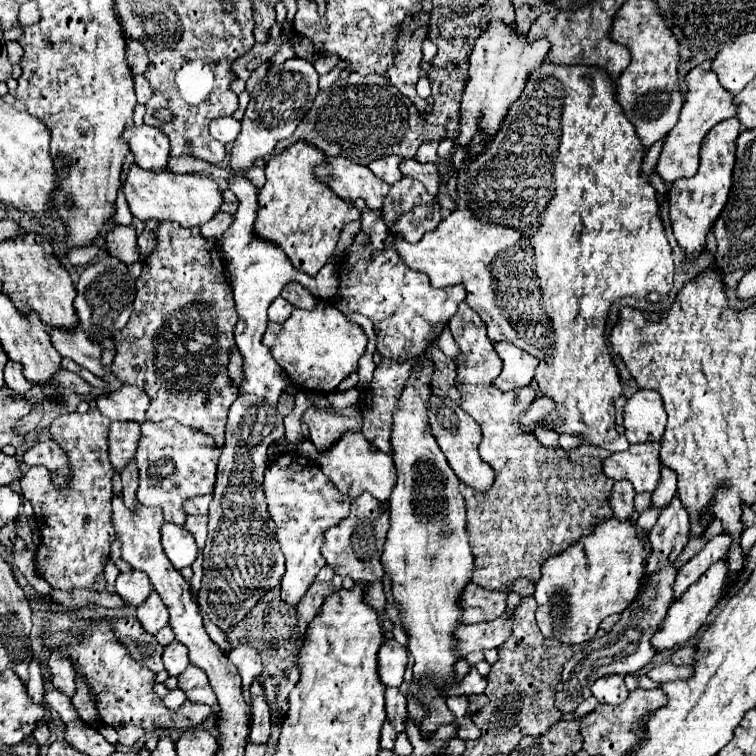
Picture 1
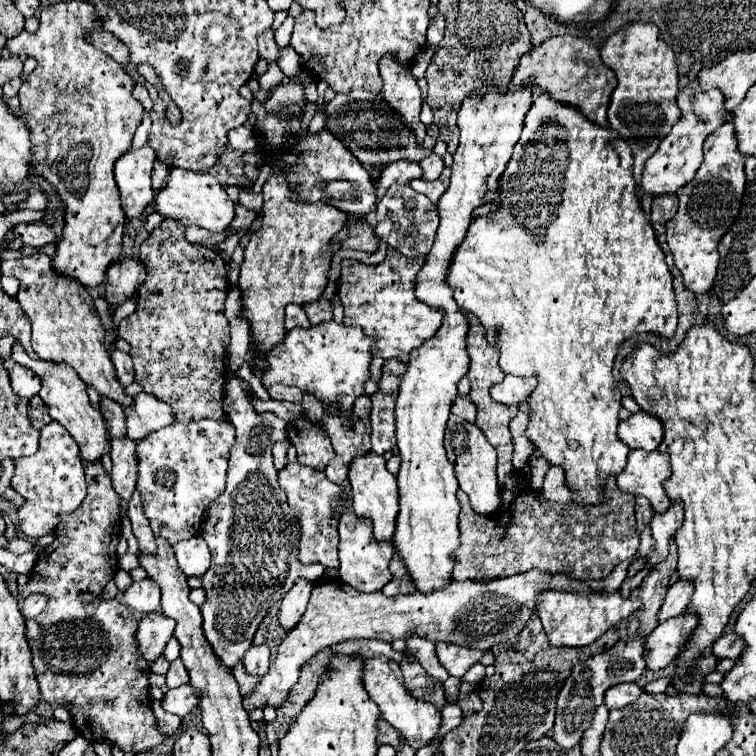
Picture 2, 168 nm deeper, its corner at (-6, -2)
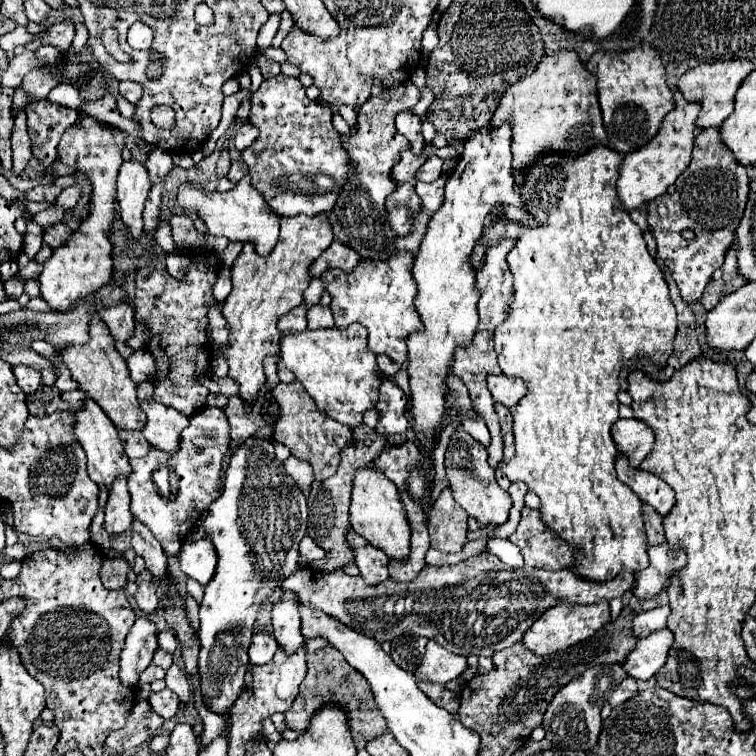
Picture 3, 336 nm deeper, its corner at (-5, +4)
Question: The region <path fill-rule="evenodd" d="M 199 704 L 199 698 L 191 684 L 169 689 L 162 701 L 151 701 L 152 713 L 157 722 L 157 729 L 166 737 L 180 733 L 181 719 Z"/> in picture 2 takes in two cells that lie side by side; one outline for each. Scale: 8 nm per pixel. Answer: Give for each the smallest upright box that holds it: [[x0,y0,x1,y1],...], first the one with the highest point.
[[161,683,199,719],[151,701,181,737]]

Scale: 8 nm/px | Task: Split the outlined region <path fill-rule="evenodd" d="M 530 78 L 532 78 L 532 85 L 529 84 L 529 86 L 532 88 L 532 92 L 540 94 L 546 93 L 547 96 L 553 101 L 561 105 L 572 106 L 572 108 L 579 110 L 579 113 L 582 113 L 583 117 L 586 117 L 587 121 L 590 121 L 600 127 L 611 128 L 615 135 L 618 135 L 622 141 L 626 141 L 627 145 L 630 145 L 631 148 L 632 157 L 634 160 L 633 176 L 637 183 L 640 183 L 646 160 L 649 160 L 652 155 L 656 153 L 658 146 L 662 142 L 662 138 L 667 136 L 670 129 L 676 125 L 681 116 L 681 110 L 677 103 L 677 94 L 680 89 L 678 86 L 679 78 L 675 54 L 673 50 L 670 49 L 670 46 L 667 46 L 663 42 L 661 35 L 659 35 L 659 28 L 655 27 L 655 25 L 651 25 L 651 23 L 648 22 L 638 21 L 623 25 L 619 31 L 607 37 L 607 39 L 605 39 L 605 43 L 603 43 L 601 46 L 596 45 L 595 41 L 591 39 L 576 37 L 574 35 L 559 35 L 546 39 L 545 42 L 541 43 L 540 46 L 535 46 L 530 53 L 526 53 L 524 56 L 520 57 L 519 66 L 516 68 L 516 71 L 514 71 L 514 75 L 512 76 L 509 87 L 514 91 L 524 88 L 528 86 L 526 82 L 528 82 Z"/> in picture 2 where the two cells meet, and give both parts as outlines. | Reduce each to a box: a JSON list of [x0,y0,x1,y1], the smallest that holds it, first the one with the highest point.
[[599,21,681,183],[509,35,617,127]]

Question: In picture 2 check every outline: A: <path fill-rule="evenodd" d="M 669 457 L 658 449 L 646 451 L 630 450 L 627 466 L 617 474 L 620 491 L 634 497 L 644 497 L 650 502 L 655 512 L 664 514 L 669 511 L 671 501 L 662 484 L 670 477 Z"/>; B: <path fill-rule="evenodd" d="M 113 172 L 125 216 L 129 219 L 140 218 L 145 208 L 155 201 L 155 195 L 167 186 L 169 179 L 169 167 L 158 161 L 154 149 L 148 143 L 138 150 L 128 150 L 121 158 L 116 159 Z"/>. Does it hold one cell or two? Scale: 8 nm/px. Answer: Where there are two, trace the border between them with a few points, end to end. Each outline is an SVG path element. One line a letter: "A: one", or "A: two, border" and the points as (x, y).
A: one
B: two, border (157, 159), (152, 164), (150, 175), (150, 185), (154, 195)

